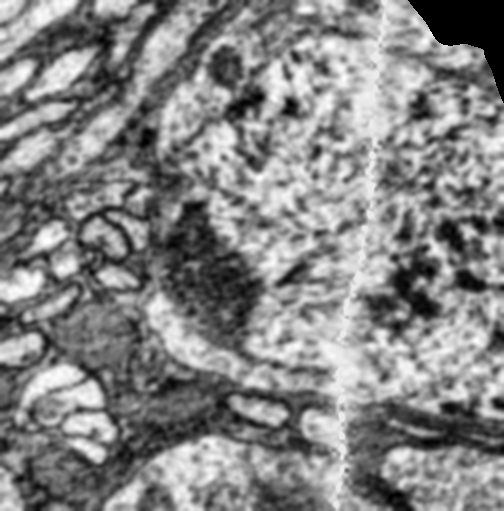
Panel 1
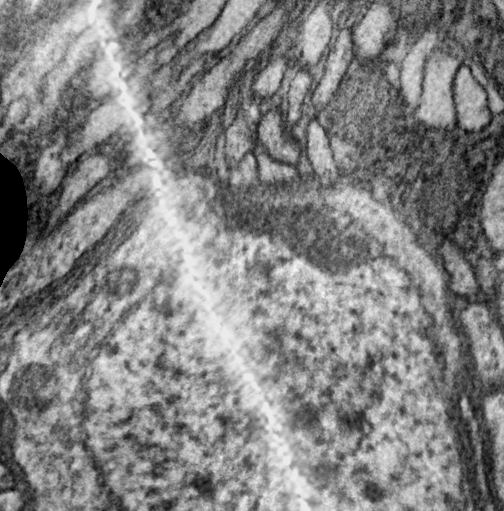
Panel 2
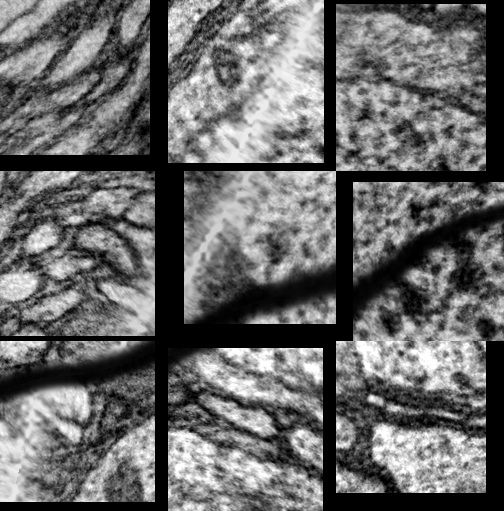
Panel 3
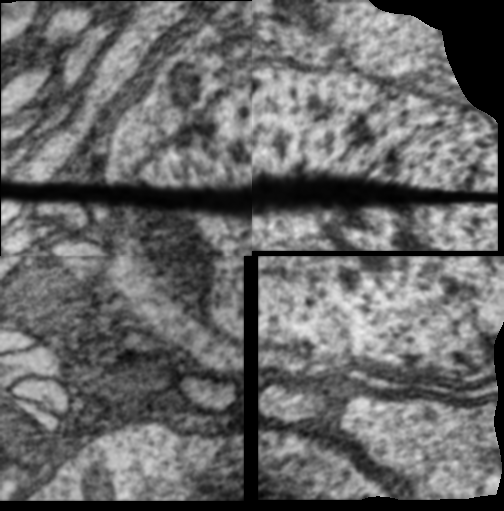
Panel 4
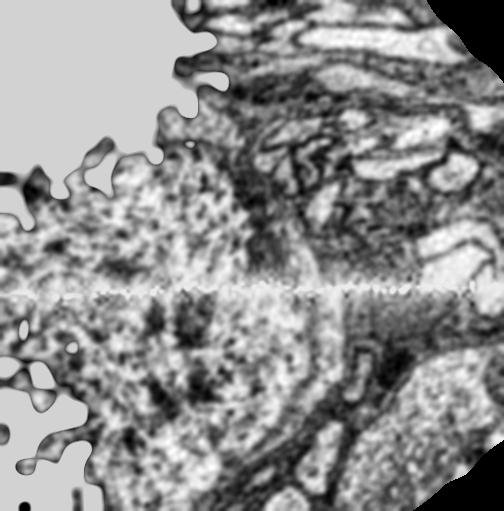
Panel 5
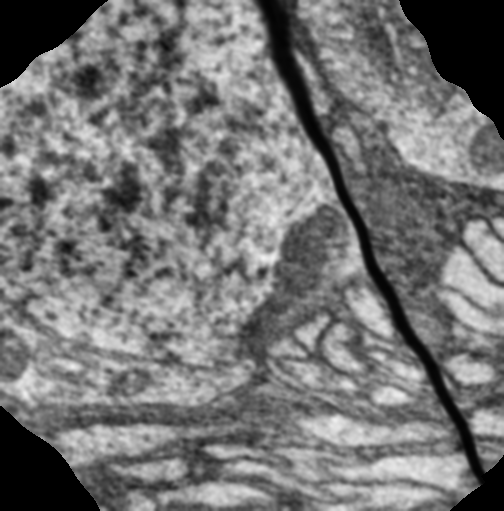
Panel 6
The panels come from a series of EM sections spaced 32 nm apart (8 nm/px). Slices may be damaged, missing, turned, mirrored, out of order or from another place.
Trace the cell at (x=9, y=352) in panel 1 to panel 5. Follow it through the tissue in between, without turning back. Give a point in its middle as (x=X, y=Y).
(x=454, y=174)

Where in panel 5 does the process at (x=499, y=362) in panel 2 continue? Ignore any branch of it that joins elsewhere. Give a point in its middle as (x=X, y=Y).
(x=313, y=469)

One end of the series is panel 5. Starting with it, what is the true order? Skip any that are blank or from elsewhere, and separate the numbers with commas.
5, 6, 2, 3, 4, 1

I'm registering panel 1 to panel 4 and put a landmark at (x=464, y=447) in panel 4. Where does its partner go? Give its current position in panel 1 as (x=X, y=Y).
(x=503, y=496)

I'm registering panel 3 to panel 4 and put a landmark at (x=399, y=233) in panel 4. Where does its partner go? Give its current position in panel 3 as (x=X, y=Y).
(x=457, y=271)

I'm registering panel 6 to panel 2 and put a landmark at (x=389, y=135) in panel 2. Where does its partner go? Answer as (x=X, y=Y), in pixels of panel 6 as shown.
(x=404, y=291)

